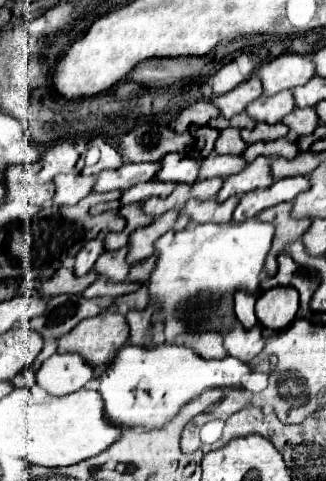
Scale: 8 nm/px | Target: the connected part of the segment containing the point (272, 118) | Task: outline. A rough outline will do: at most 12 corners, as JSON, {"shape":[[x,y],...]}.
{"shape":[[292,90],[250,102],[246,112],[276,124],[294,108]]}

